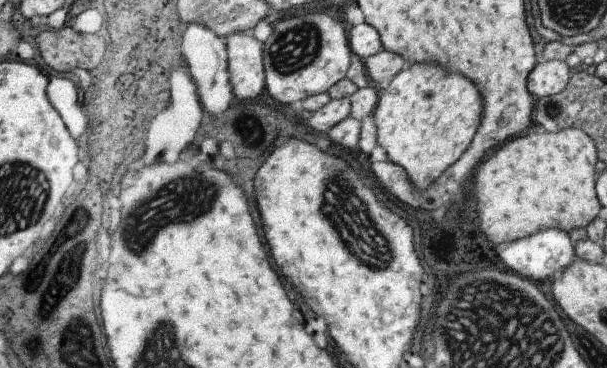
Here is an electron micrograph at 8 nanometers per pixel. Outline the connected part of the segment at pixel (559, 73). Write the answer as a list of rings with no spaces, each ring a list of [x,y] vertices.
[[[564,60],[537,62],[528,74],[527,90],[534,99],[557,94],[566,87],[571,73]]]

